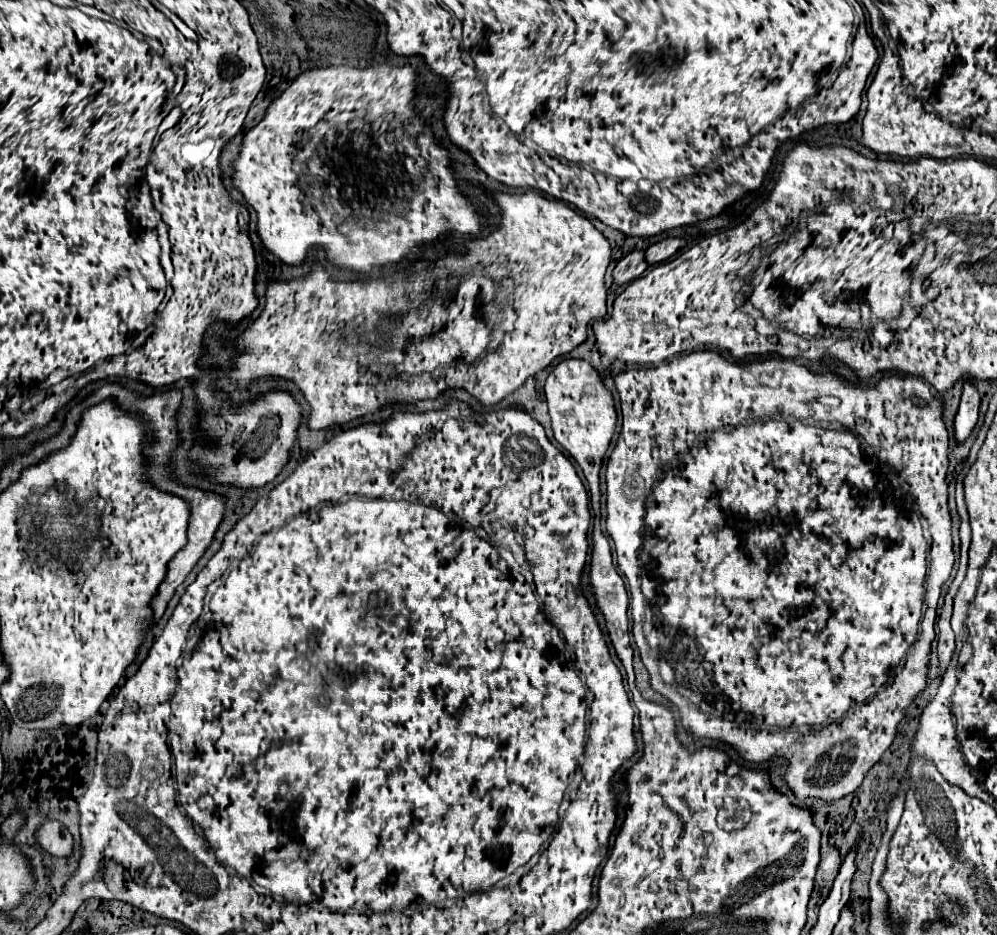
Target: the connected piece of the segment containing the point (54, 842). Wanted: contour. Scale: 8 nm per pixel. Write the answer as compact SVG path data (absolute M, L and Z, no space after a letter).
M60 821L44 823L38 829L36 837L38 837L38 843L54 857L70 857L74 851L74 839Z

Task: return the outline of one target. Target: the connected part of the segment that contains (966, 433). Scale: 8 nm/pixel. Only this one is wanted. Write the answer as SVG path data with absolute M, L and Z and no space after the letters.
M966 383L962 401L960 401L960 409L954 419L954 439L958 445L970 437L970 433L978 421L978 409L980 409L980 395L970 383Z

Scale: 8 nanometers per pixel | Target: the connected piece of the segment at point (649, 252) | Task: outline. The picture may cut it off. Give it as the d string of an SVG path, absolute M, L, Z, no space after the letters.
M668 237L668 239L662 239L654 245L650 245L646 249L646 261L650 265L656 265L656 263L662 263L670 257L674 257L678 251L682 251L686 247L686 241L680 239L680 237Z

